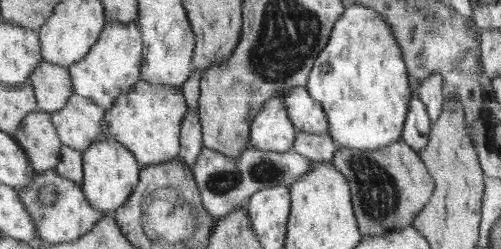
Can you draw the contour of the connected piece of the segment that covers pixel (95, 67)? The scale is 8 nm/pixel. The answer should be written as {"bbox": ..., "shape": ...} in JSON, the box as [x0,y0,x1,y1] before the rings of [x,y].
{"bbox":[70,21,144,111],"shape":[[[108,21],[97,43],[81,61],[70,67],[75,93],[93,99],[109,111],[117,98],[131,93],[141,80],[144,62],[144,35],[136,22]]]}

